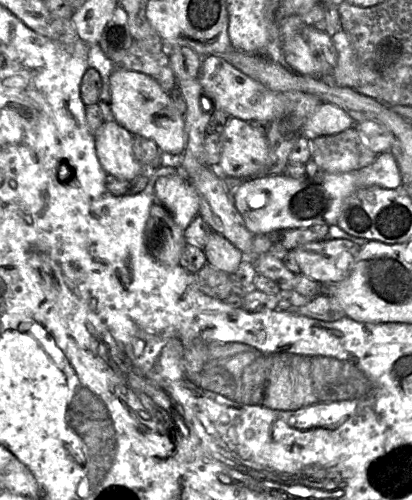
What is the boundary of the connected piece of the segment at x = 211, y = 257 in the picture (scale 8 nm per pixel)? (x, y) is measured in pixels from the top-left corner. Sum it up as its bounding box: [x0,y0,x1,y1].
[204,232,246,274]

